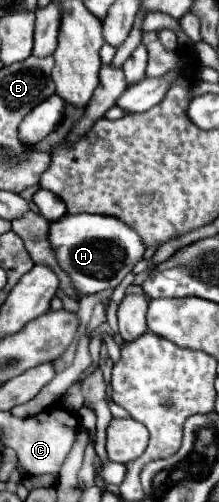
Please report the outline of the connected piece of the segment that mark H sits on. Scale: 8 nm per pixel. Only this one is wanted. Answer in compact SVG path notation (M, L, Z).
M66 214L62 220L50 224L48 238L60 268L68 272L80 294L94 294L106 288L116 288L146 252L146 244L136 234L136 230L112 216Z

